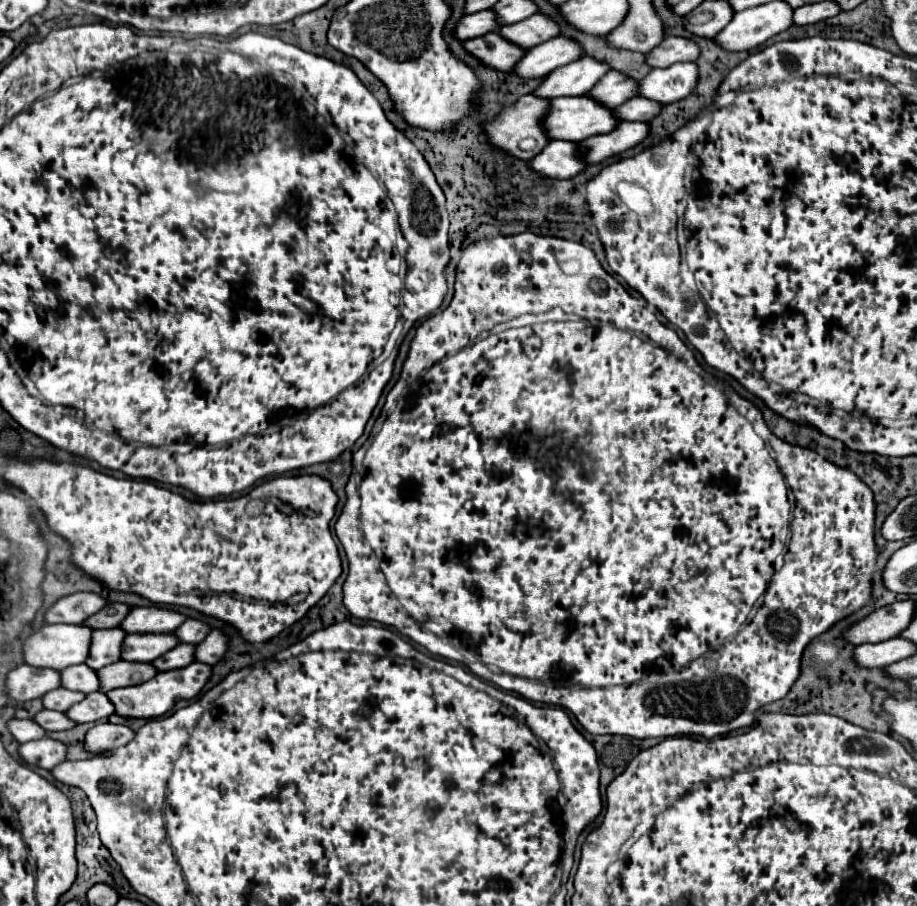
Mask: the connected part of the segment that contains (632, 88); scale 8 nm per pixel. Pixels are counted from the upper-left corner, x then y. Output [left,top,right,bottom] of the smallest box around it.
[587,70,637,108]

